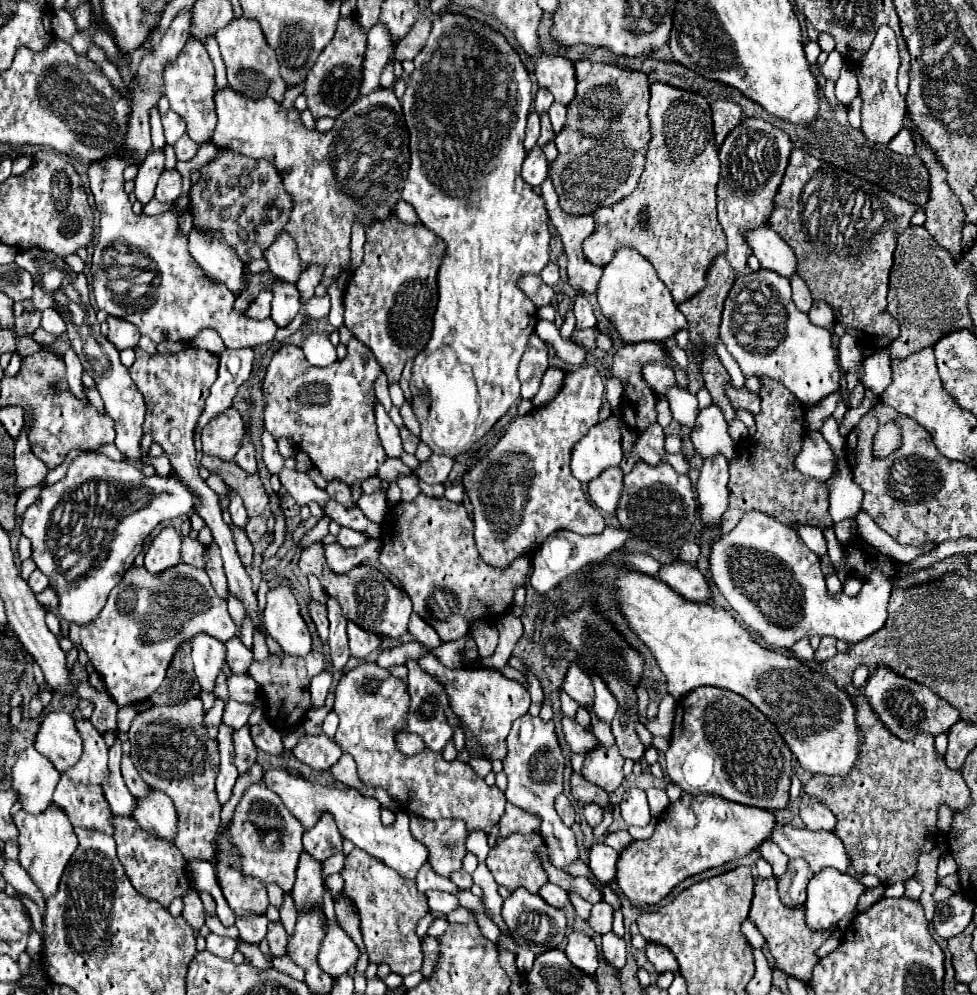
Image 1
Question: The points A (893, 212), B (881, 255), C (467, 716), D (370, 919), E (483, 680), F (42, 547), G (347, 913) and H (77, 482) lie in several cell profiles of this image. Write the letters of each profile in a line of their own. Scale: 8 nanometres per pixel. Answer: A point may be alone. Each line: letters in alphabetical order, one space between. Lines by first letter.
A B
C E
D
F H
G

